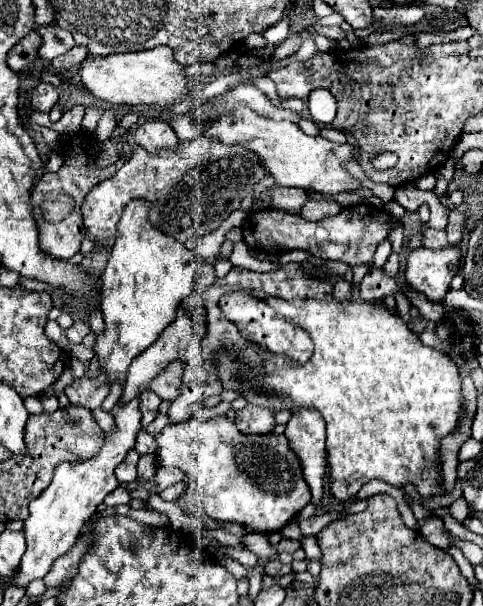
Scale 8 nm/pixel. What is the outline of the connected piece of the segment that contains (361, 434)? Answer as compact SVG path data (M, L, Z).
M210 286L204 294L206 300L206 318L208 334L212 342L220 346L206 344L202 340L202 356L216 356L218 376L224 388L236 390L240 394L250 392L252 388L272 390L274 394L284 394L294 400L294 406L312 406L316 408L326 422L326 446L328 446L328 470L332 480L332 494L338 502L346 502L356 496L356 492L370 480L378 478L392 486L412 484L422 498L440 498L444 490L444 474L438 460L440 440L450 434L458 424L458 414L462 408L462 386L458 366L444 354L434 348L428 348L420 342L408 324L394 316L384 302L350 302L348 306L336 304L334 300L304 300L302 318L296 322L310 334L314 340L314 354L306 364L294 362L280 354L268 354L260 346L254 346L250 340L242 338L234 324L222 324L218 328L220 336L216 338L216 286Z

